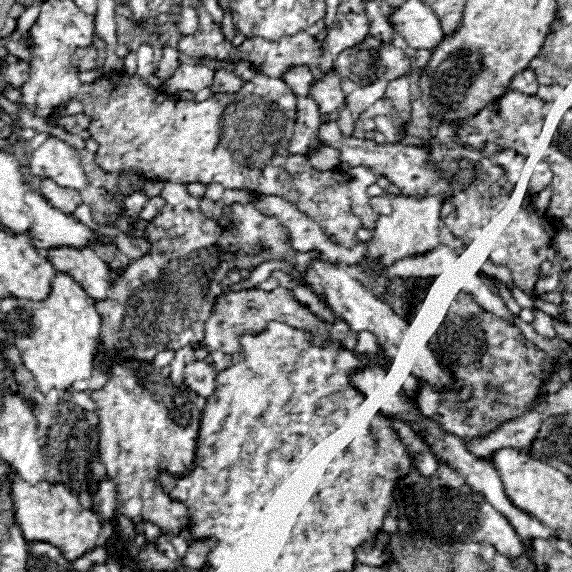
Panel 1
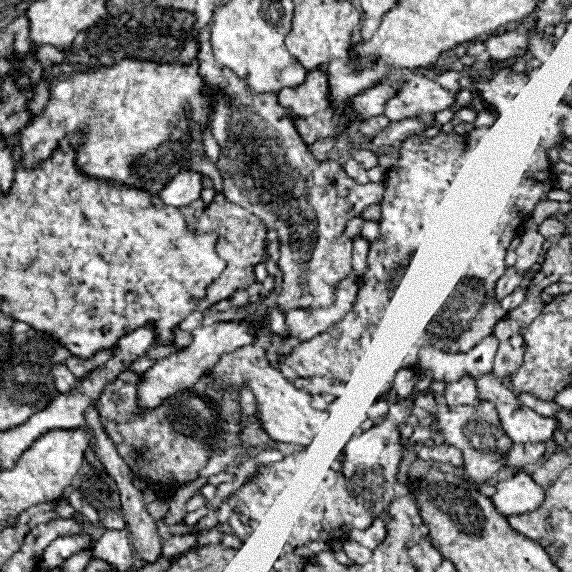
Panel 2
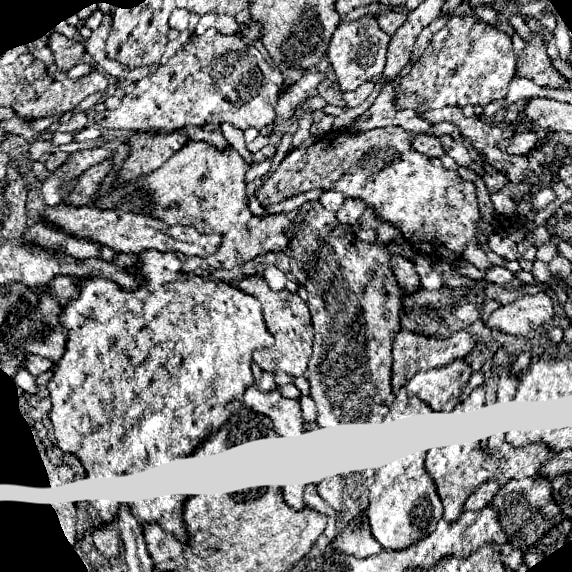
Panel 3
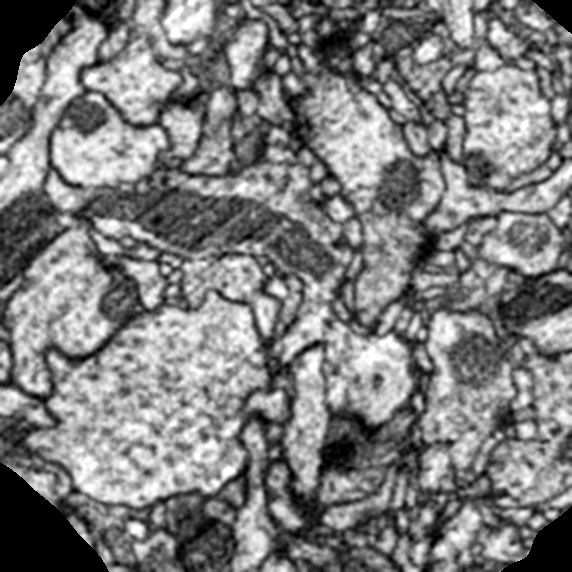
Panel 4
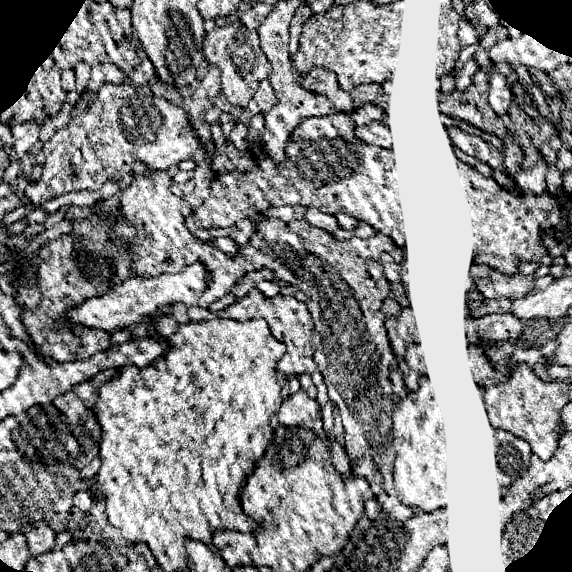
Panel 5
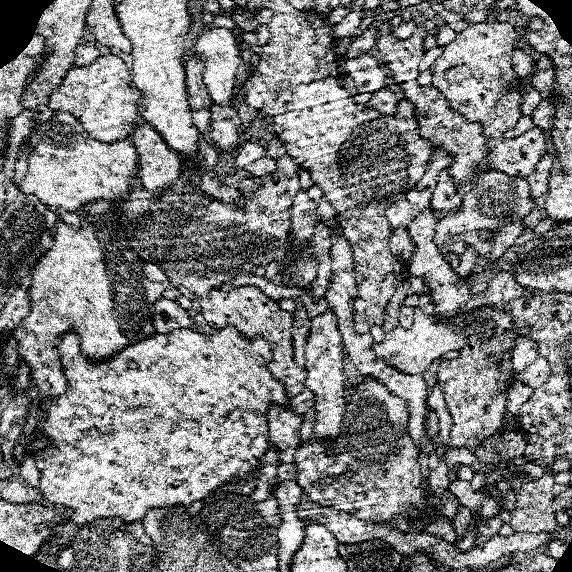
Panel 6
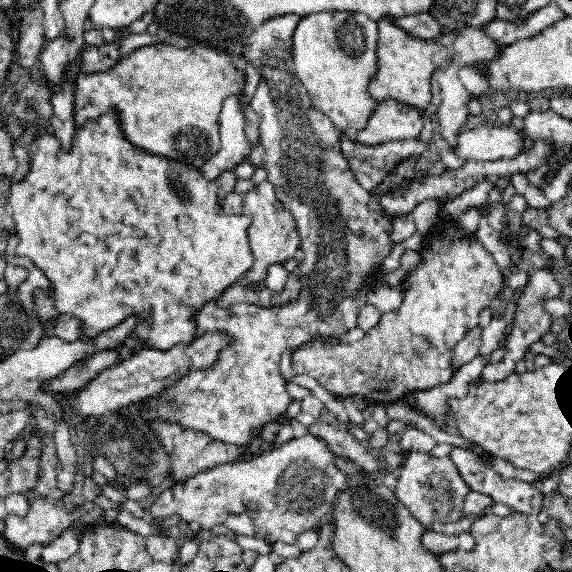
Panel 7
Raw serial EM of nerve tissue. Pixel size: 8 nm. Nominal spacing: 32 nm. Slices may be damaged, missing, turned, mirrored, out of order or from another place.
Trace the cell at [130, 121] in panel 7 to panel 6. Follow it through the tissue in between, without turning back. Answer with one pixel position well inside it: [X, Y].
[94, 286]

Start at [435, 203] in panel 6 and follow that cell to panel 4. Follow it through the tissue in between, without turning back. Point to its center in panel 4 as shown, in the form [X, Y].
[479, 228]

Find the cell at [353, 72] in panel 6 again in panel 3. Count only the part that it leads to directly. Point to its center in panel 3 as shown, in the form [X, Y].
[452, 148]

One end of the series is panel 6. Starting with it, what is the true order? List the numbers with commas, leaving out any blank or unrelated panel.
6, 1, 2, 5, 4, 3, 7

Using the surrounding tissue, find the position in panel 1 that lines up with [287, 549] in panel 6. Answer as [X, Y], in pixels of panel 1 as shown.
[493, 493]

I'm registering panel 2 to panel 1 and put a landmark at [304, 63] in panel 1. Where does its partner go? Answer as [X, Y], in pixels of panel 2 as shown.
[494, 362]

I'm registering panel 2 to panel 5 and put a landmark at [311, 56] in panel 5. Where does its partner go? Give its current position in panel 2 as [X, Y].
[524, 375]

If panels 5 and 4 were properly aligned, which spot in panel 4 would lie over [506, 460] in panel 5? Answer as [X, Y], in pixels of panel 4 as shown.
[85, 118]

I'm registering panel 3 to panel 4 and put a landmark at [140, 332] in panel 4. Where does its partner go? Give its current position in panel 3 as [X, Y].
[221, 404]

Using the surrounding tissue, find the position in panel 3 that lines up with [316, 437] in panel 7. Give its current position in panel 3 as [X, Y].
[263, 123]

